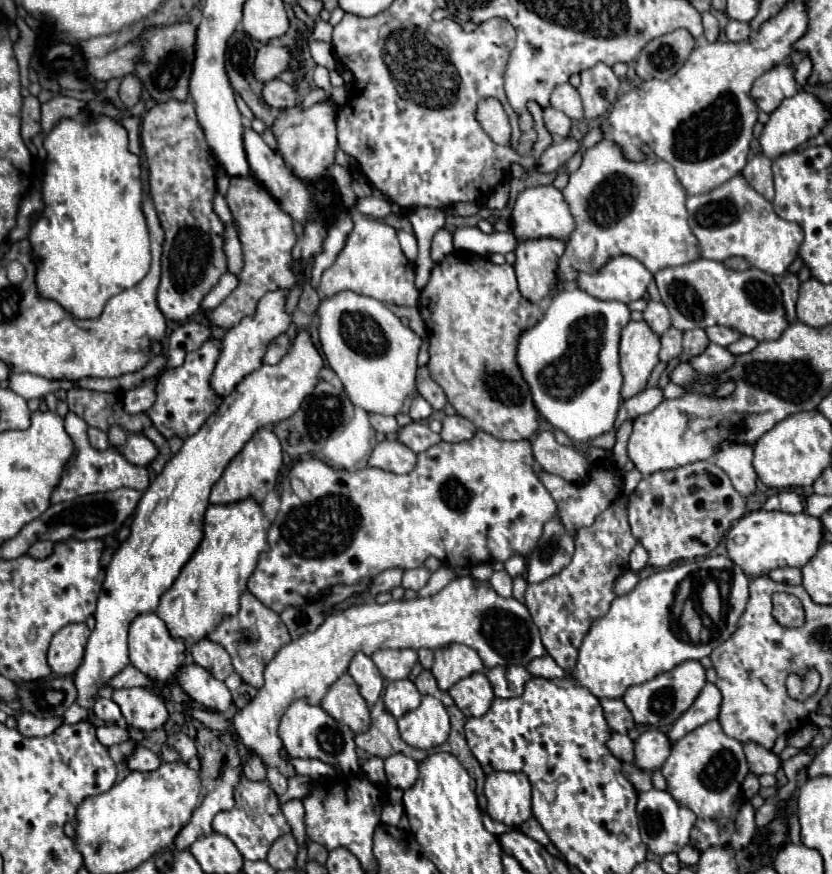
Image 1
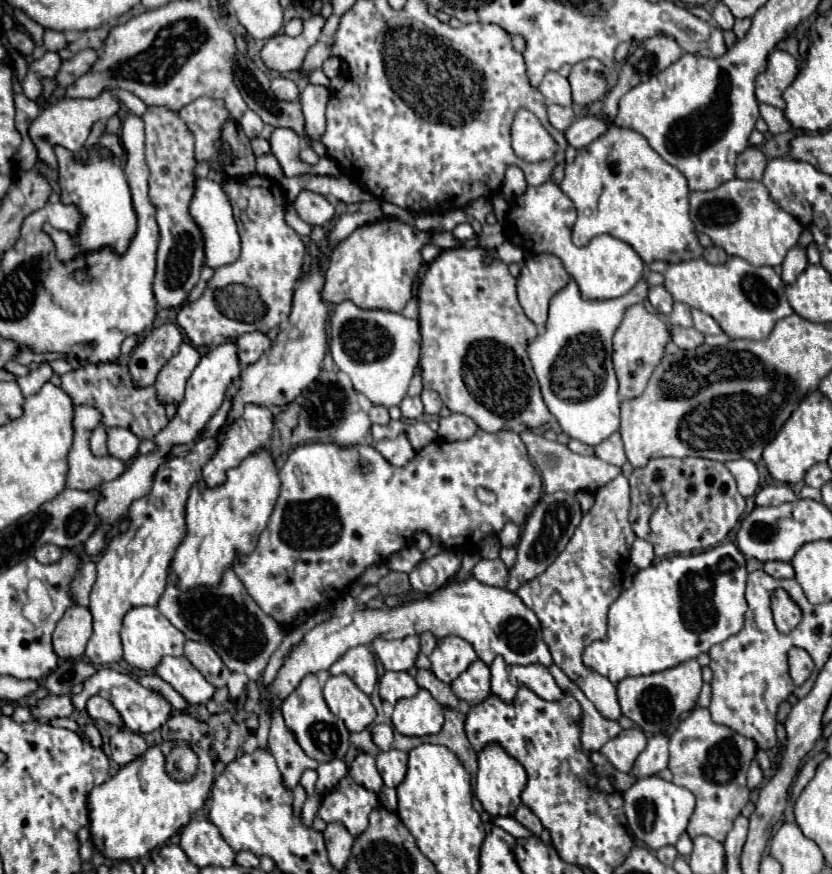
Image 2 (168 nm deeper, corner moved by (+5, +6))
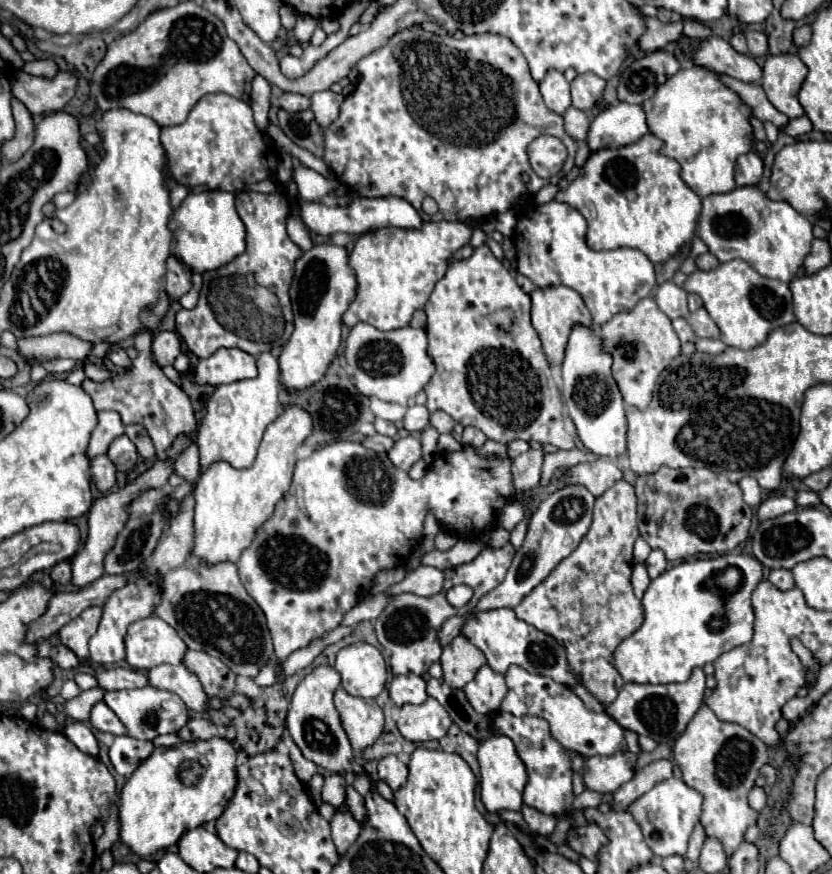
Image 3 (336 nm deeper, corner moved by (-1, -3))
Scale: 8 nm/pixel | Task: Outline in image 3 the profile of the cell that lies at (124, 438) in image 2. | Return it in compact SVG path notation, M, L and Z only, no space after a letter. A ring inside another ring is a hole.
M123 434L119 438L115 438L109 446L109 452L107 452L109 460L115 464L115 468L119 472L129 472L133 470L133 466L137 464L139 460L139 454L137 454L137 448L135 444Z

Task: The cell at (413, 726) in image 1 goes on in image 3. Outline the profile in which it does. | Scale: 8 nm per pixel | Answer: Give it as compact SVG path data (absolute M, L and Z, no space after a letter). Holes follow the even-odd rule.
M431 696L419 706L403 704L397 720L399 732L403 734L403 738L411 742L427 742L443 738L451 724L453 720L449 718L447 710Z

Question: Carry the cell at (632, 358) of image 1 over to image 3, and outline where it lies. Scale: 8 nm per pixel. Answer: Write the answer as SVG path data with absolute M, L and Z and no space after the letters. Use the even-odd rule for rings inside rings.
M643 298L631 312L621 312L609 322L601 324L599 336L603 342L603 352L609 352L613 356L611 374L621 390L623 400L639 410L645 410L651 402L657 376L669 366L675 356L681 354L681 342L671 326L671 320L659 310L653 298Z

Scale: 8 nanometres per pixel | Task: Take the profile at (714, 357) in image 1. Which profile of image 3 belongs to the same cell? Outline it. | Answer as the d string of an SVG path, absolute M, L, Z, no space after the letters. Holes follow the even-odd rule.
M675 318L673 326L675 326L675 332L677 332L677 336L679 336L679 340L683 344L695 340L695 334L693 334L693 330L691 330L691 326L689 326L689 322L685 318Z

